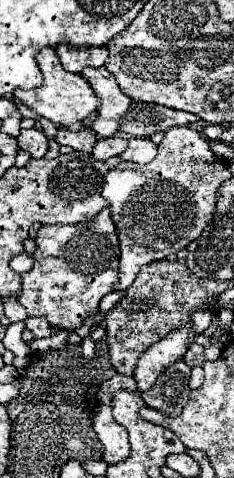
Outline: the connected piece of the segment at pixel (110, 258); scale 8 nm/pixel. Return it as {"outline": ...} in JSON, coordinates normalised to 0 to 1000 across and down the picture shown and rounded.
{"outline":[[[449,437],[432,446],[415,446],[397,458],[363,462],[363,467],[329,467],[329,471],[184,471],[167,483],[158,483],[158,496],[150,496],[150,529],[141,529],[141,559],[115,567],[115,571],[90,571],[90,613],[73,621],[73,630],[115,646],[115,663],[192,663],[218,680],[252,680],[261,688],[278,692],[321,692],[372,659],[389,655],[415,655],[415,642],[423,642],[423,630],[432,621],[449,621],[457,613],[474,613],[500,596],[500,554],[509,554],[509,500],[500,500],[500,479],[483,471],[483,458],[474,458],[474,441]]]}

